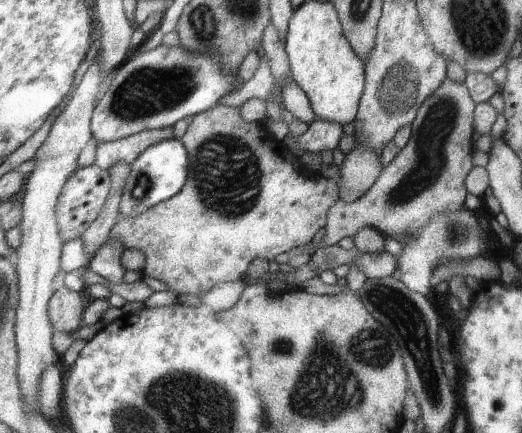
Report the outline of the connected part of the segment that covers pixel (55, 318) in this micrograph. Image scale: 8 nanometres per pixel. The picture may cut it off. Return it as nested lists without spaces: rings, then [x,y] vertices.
[[[61,287],[51,296],[48,308],[54,331],[74,332],[83,324],[84,302],[78,292]]]

